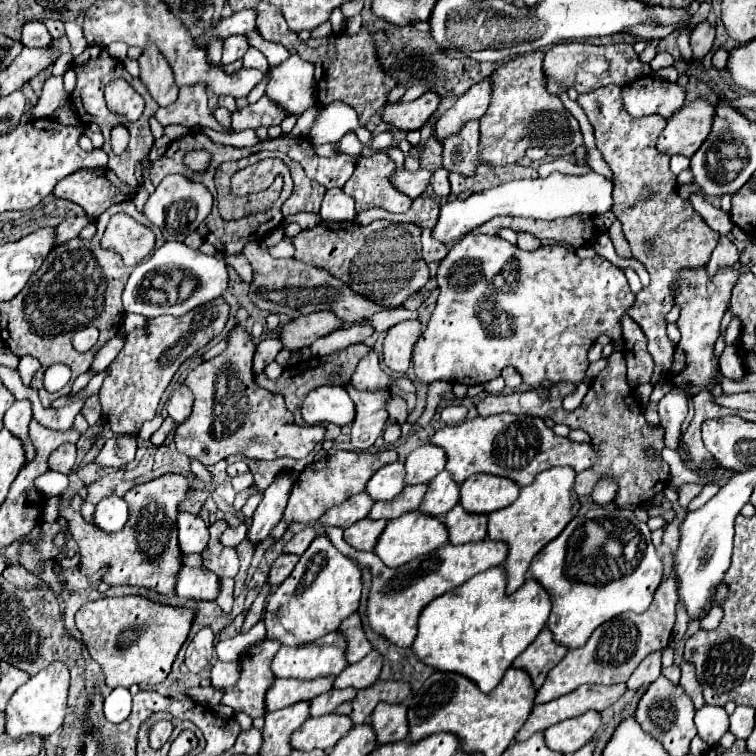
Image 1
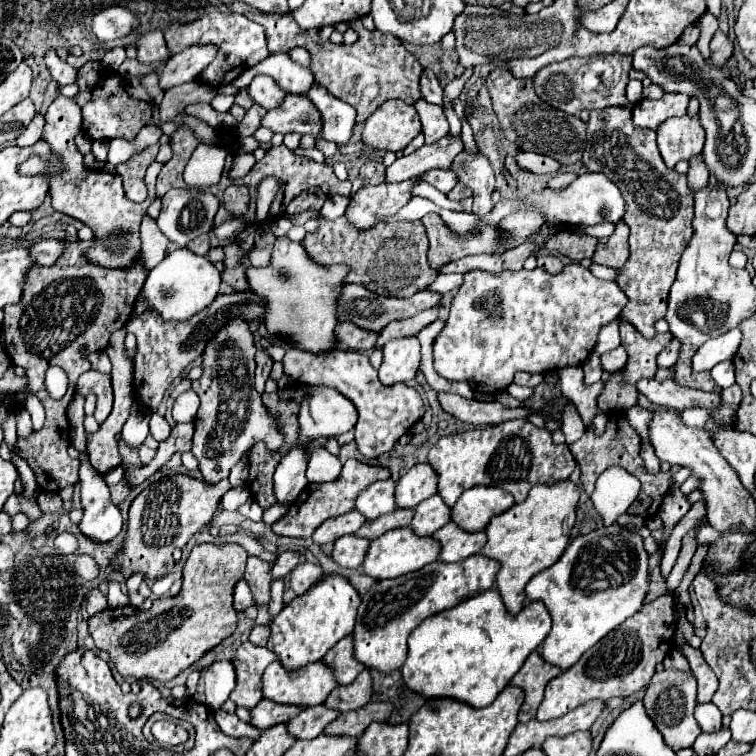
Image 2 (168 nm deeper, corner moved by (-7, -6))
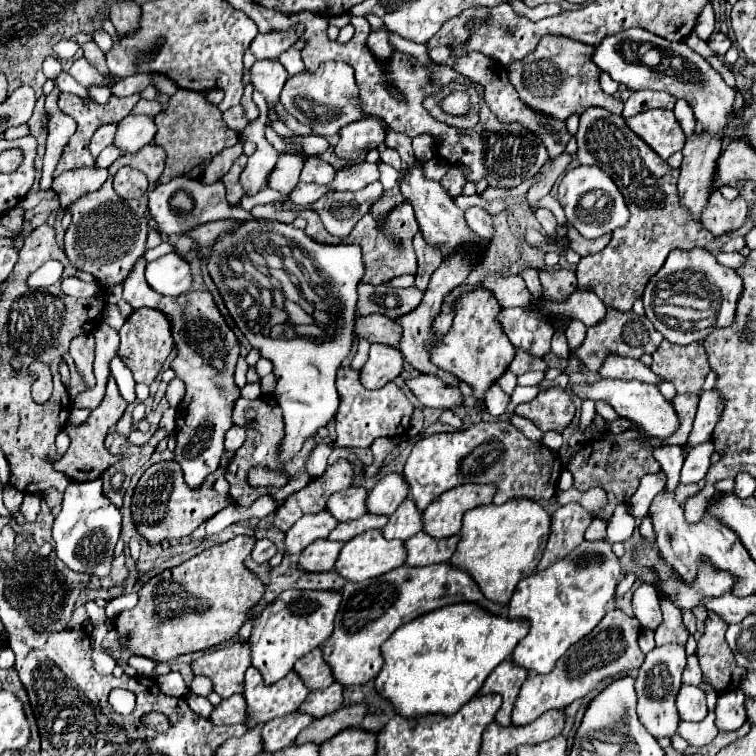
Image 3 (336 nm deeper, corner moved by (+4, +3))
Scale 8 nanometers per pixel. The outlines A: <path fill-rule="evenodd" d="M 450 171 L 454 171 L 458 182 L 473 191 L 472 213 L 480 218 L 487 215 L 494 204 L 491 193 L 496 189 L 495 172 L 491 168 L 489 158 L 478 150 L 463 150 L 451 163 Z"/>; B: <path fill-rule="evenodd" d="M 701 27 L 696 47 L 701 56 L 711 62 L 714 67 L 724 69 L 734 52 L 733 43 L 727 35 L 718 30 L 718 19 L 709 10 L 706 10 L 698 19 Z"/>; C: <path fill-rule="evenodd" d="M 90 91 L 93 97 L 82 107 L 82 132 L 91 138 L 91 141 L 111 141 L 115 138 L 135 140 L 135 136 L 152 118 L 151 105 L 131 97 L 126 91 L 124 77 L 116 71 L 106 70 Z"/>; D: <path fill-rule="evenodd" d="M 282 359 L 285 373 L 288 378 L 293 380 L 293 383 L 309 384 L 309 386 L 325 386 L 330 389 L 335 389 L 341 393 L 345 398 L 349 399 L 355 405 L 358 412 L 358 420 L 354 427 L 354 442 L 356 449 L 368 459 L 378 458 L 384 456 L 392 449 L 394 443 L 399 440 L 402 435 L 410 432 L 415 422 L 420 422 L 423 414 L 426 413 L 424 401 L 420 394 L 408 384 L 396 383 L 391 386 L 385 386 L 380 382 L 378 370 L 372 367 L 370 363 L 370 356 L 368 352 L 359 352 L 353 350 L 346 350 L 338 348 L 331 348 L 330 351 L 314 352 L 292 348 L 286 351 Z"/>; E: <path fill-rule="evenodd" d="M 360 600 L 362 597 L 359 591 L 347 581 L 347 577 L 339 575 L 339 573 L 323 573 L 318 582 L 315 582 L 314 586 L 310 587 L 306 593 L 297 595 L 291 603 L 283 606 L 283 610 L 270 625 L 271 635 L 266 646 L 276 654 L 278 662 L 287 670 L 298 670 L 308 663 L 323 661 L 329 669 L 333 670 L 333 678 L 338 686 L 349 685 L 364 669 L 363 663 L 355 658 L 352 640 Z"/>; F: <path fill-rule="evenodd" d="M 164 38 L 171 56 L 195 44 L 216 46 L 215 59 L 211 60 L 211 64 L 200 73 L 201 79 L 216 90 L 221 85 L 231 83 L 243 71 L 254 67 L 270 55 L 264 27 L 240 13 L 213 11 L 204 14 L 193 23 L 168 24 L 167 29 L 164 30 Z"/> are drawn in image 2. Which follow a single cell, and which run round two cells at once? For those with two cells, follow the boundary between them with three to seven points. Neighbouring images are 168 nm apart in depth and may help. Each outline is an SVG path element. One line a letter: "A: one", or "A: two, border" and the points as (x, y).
A: one
B: two, border (718, 30), (710, 38), (709, 59)
C: one
D: one
E: two, border (351, 634), (343, 636), (321, 658), (322, 660)
F: one

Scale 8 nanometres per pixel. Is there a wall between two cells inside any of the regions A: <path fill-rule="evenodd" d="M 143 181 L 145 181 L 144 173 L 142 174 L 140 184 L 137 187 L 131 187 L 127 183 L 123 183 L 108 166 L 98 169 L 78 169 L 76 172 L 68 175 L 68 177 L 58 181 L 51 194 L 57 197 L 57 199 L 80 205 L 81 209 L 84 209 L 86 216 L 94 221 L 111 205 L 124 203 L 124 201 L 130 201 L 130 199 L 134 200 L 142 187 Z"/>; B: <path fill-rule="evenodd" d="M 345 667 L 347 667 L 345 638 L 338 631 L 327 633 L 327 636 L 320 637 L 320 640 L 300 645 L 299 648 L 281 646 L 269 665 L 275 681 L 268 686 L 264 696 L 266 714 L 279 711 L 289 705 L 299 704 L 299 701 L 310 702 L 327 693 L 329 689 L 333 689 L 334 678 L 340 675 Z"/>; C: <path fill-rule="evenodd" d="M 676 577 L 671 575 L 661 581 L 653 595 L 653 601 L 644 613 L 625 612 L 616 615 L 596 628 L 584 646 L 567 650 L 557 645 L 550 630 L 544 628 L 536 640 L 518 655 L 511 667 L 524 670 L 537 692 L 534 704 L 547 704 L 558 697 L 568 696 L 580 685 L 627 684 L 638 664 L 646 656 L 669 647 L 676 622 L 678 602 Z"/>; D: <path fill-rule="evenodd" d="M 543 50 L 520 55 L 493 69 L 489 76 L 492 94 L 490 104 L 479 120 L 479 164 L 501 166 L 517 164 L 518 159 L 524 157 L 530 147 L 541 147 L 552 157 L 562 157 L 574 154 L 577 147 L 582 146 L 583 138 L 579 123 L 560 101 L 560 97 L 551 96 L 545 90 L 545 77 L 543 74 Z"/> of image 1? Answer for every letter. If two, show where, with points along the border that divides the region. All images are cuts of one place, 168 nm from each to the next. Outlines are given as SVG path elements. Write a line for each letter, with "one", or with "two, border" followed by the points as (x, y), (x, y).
A: one
B: two, border (275, 678), (304, 679), (333, 678)
C: two, border (568, 650), (545, 675), (537, 691)
D: one

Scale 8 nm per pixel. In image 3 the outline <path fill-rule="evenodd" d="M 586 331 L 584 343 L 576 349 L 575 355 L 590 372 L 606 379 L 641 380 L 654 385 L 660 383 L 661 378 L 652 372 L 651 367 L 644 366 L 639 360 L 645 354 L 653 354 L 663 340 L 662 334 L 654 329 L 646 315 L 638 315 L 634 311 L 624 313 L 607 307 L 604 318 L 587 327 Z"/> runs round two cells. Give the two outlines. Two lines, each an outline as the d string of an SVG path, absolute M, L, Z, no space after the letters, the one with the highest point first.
M607 307L604 318L597 324L587 327L586 331L584 343L576 349L575 355L579 357L579 362L582 362L583 367L593 373L598 372L602 362L609 354L639 359L645 354L653 354L663 340L662 334L654 329L646 315L638 315L634 311L624 313L612 309L612 307Z
M609 354L597 374L606 379L641 380L654 385L661 381L661 378L652 372L651 367L644 366L639 359L619 356L619 354Z

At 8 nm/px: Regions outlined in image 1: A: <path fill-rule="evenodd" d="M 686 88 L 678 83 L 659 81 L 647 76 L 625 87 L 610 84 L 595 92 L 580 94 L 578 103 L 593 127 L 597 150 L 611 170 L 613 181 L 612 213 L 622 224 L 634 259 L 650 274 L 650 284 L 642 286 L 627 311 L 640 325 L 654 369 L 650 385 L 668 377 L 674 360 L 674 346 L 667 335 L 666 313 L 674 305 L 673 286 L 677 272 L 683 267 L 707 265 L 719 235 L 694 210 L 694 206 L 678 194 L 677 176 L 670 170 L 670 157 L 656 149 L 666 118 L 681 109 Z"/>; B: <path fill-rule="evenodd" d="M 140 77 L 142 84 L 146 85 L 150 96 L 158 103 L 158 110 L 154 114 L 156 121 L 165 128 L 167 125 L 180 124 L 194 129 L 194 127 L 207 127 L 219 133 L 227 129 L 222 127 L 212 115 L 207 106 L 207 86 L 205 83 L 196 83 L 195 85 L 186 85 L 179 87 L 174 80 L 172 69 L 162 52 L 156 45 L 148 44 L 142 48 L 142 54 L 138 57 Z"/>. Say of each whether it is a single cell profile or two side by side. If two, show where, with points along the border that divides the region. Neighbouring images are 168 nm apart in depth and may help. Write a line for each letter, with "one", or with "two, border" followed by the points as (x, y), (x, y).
A: two, border (621, 88), (622, 106), (630, 114), (636, 117), (655, 114), (665, 118)
B: two, border (179, 87), (177, 99), (159, 108)

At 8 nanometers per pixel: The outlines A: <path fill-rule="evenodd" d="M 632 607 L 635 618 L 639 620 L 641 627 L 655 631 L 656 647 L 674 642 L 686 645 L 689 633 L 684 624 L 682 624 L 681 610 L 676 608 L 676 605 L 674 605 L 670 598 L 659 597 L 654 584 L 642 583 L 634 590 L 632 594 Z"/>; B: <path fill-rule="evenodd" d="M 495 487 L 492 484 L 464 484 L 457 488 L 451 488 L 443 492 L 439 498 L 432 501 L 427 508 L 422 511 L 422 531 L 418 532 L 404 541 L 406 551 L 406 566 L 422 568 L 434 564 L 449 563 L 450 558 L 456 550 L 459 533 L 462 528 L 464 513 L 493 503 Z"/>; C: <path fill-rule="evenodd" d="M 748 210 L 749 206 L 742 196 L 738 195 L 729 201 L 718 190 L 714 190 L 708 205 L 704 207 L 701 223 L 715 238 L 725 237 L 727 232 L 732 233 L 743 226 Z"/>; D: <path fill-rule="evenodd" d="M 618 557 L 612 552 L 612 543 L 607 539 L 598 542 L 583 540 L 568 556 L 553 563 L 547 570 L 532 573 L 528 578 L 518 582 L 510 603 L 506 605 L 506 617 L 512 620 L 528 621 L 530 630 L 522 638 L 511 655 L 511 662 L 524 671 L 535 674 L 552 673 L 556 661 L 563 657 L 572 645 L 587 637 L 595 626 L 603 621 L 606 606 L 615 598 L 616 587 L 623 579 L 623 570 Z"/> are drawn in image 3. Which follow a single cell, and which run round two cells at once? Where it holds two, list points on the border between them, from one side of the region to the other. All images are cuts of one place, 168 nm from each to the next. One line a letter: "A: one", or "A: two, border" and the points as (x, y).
A: two, border (659, 597), (658, 603), (662, 618), (655, 630)
B: two, border (422, 531), (436, 538), (458, 535)
C: one
D: one

